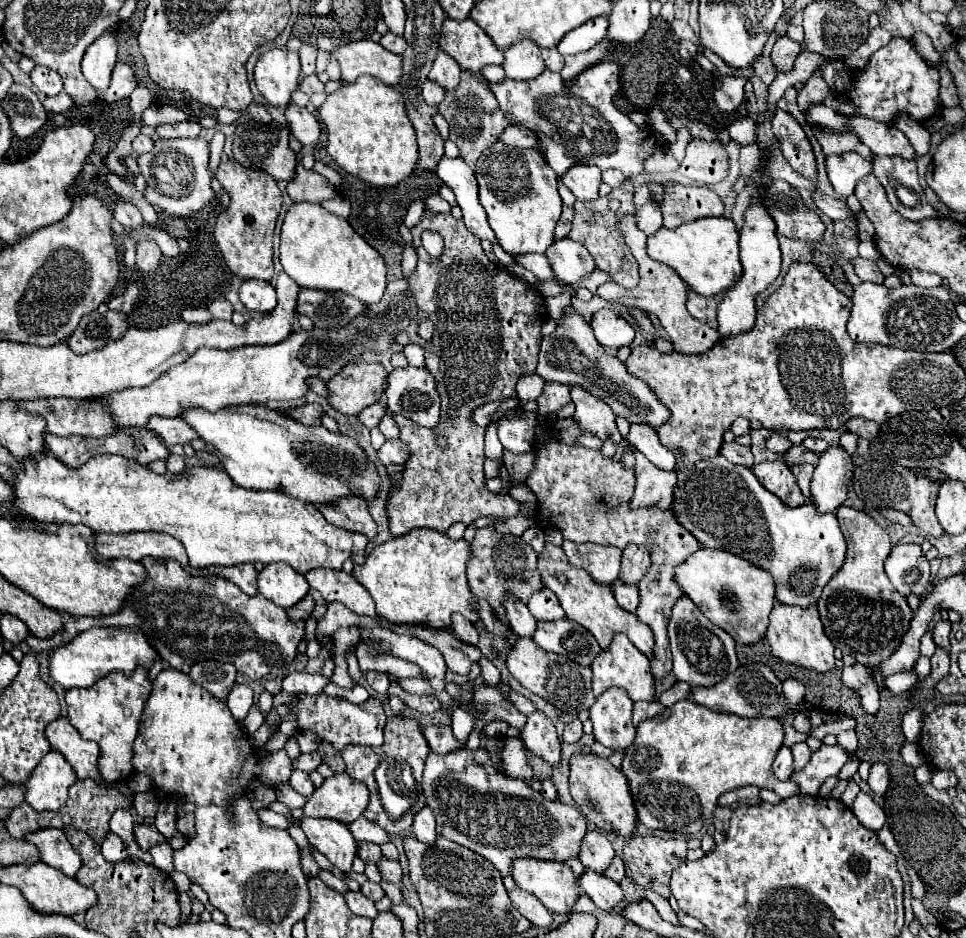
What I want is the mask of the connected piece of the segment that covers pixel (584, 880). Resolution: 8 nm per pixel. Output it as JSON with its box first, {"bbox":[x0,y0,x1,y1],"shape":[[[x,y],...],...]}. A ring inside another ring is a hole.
{"bbox":[578,870,624,912],"shape":[[[586,870],[578,882],[580,882],[580,888],[592,898],[592,902],[606,912],[612,912],[624,900],[622,888],[614,880],[606,878],[604,874]]]}

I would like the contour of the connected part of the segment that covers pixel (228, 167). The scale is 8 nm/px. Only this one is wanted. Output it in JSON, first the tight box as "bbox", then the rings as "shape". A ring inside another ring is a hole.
{"bbox":[214,160,282,280],"shape":[[[226,160],[218,166],[216,178],[220,184],[230,192],[230,206],[224,214],[218,216],[214,238],[216,244],[228,264],[228,268],[240,278],[258,278],[258,280],[272,280],[272,234],[274,224],[282,206],[282,192],[276,180],[258,170],[244,168],[236,160]]]}

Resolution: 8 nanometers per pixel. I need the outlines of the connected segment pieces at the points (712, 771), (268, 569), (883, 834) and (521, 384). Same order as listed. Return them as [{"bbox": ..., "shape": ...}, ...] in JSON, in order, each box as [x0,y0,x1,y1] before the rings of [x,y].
[{"bbox":[622,700,798,834],"shape":[[[678,700],[666,716],[650,718],[638,724],[636,738],[630,748],[626,748],[622,772],[630,782],[630,790],[636,802],[638,820],[648,828],[670,830],[678,834],[696,834],[702,828],[702,822],[714,814],[718,808],[720,794],[740,788],[740,786],[758,786],[774,790],[780,798],[796,796],[798,786],[776,782],[772,772],[772,762],[780,750],[784,732],[778,720],[774,718],[742,718],[736,714],[714,712],[706,706],[700,706],[692,700]]]},{"bbox":[258,564,308,608],"shape":[[[268,564],[258,574],[258,592],[282,608],[300,602],[308,590],[306,578],[300,572],[294,572],[290,564]]]},{"bbox":[877,825,901,855],"shape":[[[887,825],[883,826],[882,829],[878,831],[877,834],[879,840],[882,842],[882,844],[884,844],[884,846],[886,846],[886,849],[888,851],[896,855],[900,854],[899,852],[901,852],[901,850],[897,845],[897,842]]]},{"bbox":[516,374,544,402],"shape":[[[528,374],[528,376],[520,376],[516,382],[516,392],[518,392],[518,400],[520,402],[528,402],[528,400],[538,400],[538,396],[542,394],[544,388],[544,380],[538,374]]]}]

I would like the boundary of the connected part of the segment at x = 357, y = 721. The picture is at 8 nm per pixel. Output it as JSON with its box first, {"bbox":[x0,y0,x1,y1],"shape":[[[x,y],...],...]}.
{"bbox":[286,694,386,752],"shape":[[[326,694],[318,696],[294,696],[296,700],[286,704],[290,714],[296,716],[298,728],[300,730],[310,730],[316,732],[322,742],[328,742],[334,746],[336,752],[342,752],[346,746],[356,744],[356,746],[370,746],[378,748],[384,742],[384,724],[386,724],[386,714],[376,698],[368,698],[362,704],[352,704],[340,698],[332,698]]]}

